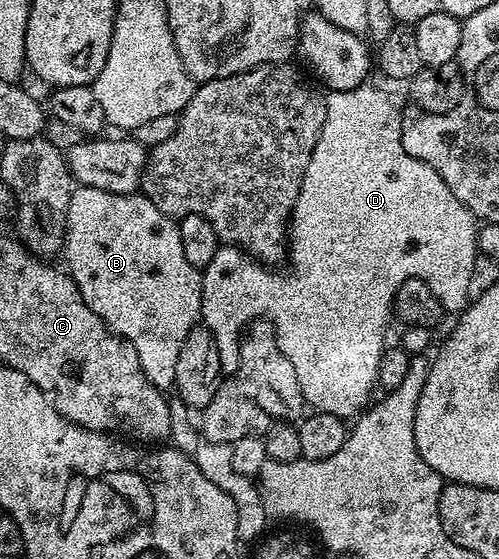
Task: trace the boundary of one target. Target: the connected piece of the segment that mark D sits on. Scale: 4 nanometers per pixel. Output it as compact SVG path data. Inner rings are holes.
M366 85L364 87L356 87L350 91L329 91L325 101L325 124L323 129L319 133L319 141L315 145L315 149L311 153L311 161L307 161L305 166L305 176L303 177L303 185L299 189L299 197L295 201L293 206L293 215L289 218L289 230L287 232L287 259L288 262L293 262L293 268L290 271L277 271L281 269L270 269L268 266L262 265L257 262L251 255L245 254L240 247L230 247L228 245L222 245L215 253L215 257L211 257L211 265L207 265L201 271L202 281L202 301L201 301L201 315L200 322L207 328L215 337L215 345L219 349L219 361L222 365L228 364L231 359L231 352L240 344L243 338L243 332L248 328L249 324L254 321L268 321L273 326L273 332L277 334L277 344L279 349L283 349L283 357L287 357L287 361L291 361L292 367L295 368L295 377L299 377L299 389L303 393L306 404L313 411L322 411L323 413L331 413L335 417L346 421L353 421L358 418L370 406L369 391L373 386L377 384L377 374L379 373L379 357L385 352L386 344L382 343L361 343L361 327L365 331L377 331L380 327L385 327L391 320L393 315L393 298L395 293L399 289L399 285L403 285L403 281L408 279L421 279L431 289L431 293L435 293L435 297L439 297L442 308L449 313L460 313L469 306L471 300L467 293L467 285L471 281L471 273L473 272L473 266L477 260L479 254L477 249L477 233L479 230L478 220L469 212L468 209L459 201L459 197L455 197L455 193L451 193L451 189L447 189L447 185L443 181L443 177L439 177L439 173L435 173L435 169L431 169L431 165L427 165L423 161L419 161L415 157L411 157L407 153L407 149L403 149L403 141L401 140L401 111L399 107L396 107L387 96L381 91L376 91L372 85Z

